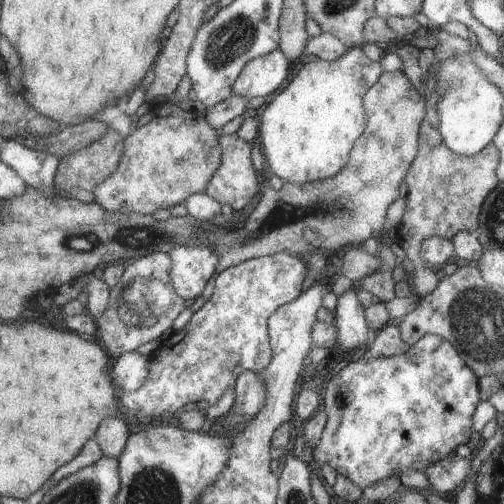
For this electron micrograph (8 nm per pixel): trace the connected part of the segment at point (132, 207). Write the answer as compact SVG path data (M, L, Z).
M155 106L151 113L153 119L141 128L134 129L124 138L124 152L118 169L110 178L98 183L94 189L95 202L111 213L140 213L152 215L158 208L172 208L176 204L184 204L193 194L204 193L208 183L222 164L222 145L218 144L218 131L208 120L190 112L190 122L182 122L176 116L157 113Z

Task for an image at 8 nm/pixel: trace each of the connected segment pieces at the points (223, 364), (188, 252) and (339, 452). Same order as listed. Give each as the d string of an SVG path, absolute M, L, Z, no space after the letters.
M279 252L267 257L248 259L238 266L230 267L217 275L212 296L180 331L172 333L161 342L160 348L149 357L149 373L146 382L132 393L120 395L122 408L130 412L140 412L142 418L151 423L160 416L178 416L178 410L192 402L210 402L216 404L222 395L236 384L236 378L244 370L259 373L271 362L275 351L271 345L268 323L270 316L283 304L298 299L302 294L302 282L306 278L306 264L290 256L288 252Z
M203 241L176 245L169 253L173 265L171 283L184 300L198 298L218 268L218 254Z
M426 335L418 340L416 344L401 355L393 357L378 357L370 358L362 356L359 360L351 361L346 366L338 371L338 374L330 380L330 384L326 386L324 392L324 412L327 414L327 423L324 427L320 440L313 447L313 457L317 468L321 470L324 465L332 467L337 474L340 473L345 476L348 481L353 482L358 488L368 488L378 480L387 478L400 478L402 474L408 474L419 470L424 472L428 467L440 462L443 458L454 457L454 452L458 446L468 443L470 436L472 436L472 414L476 410L478 403L482 400L482 390L479 388L479 379L472 372L471 367L463 359L462 354L455 348L451 341L438 335Z

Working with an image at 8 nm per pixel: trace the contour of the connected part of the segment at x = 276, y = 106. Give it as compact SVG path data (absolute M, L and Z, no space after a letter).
M351 47L335 61L322 59L303 59L292 82L282 88L274 100L264 105L257 113L259 118L260 145L266 169L282 181L291 183L312 183L337 175L346 166L354 142L364 132L368 119L361 99L370 91L375 82L383 75L381 62L366 58L360 47Z

